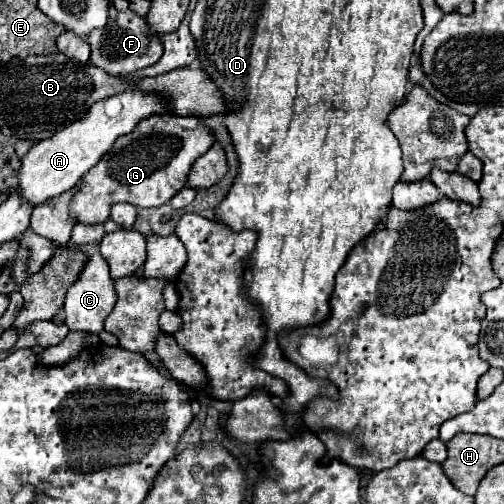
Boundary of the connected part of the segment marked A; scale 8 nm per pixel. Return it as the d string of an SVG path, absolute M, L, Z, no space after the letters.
M128 90L110 98L104 98L90 106L90 110L64 130L56 132L52 138L34 144L26 156L22 156L22 166L18 170L18 192L20 196L32 204L44 204L54 196L76 186L76 182L110 150L118 136L128 134L134 126L152 114L166 112L166 102L156 94L146 94L140 90Z

